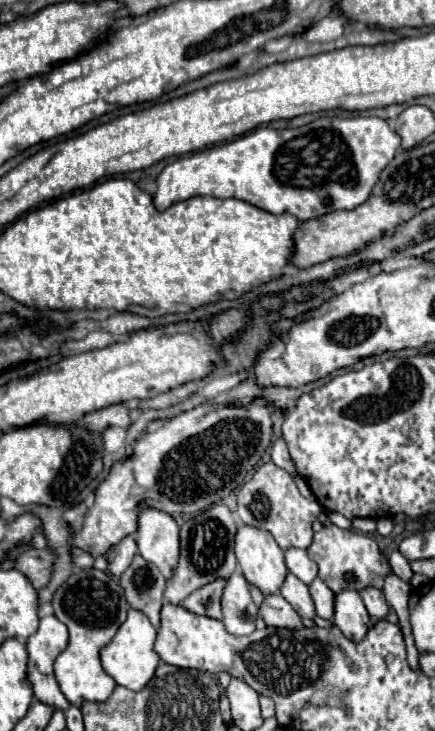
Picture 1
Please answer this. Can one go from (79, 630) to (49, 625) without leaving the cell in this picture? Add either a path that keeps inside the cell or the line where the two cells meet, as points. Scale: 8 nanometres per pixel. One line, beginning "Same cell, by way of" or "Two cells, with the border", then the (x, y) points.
Two cells, with the border (51, 611), (66, 624), (69, 630), (68, 647), (56, 658), (53, 669), (58, 686), (71, 705)

